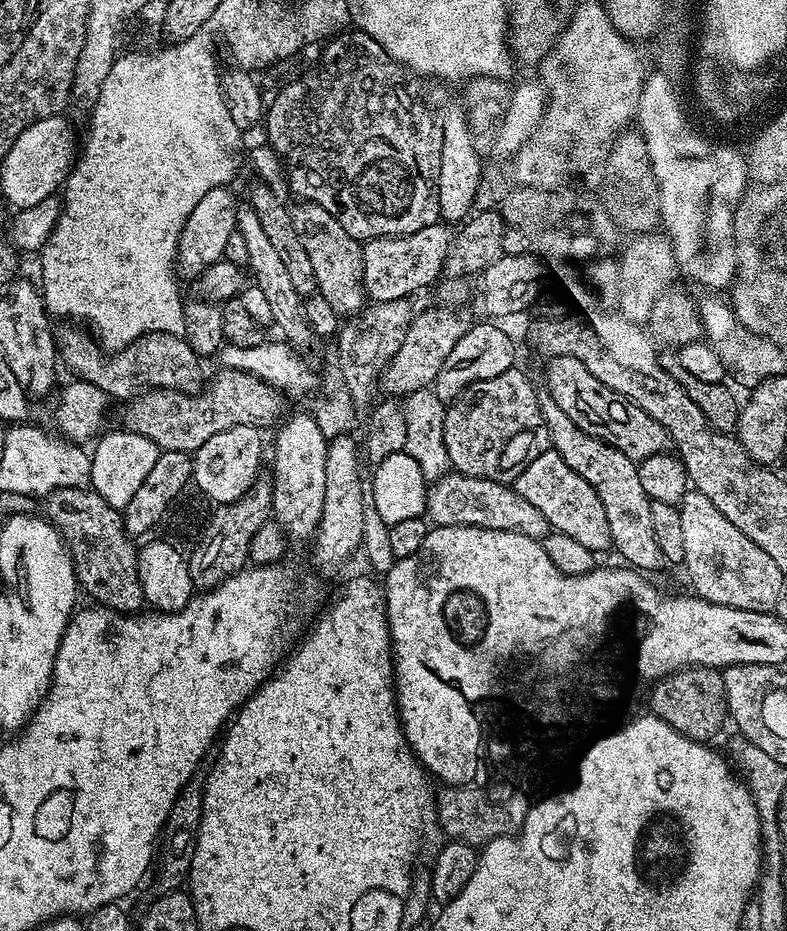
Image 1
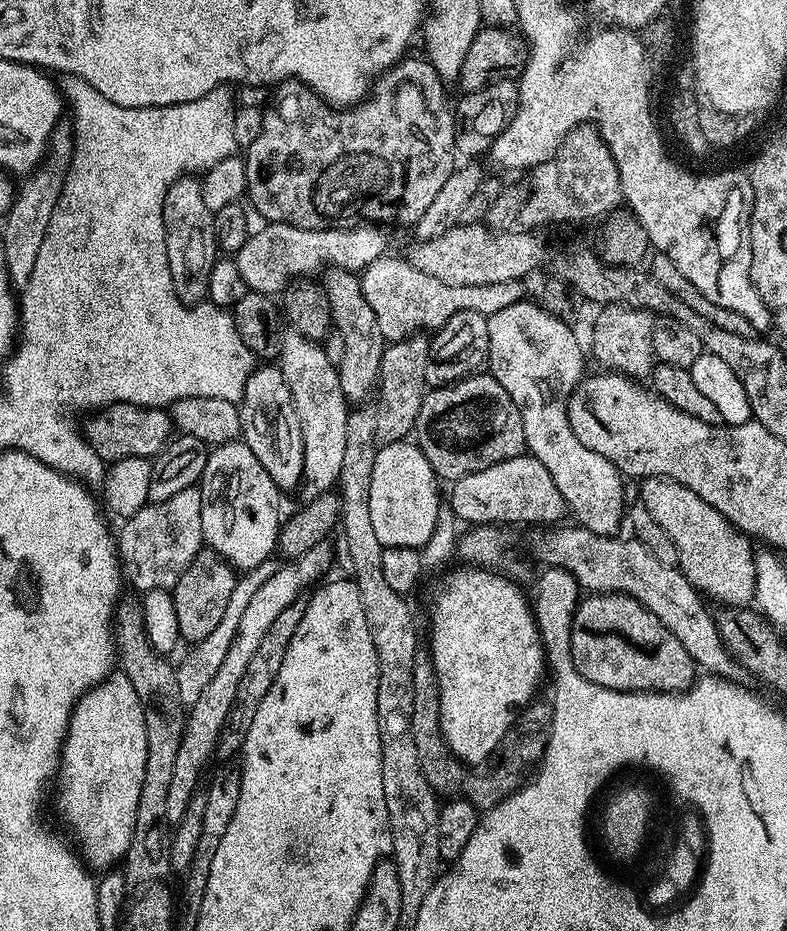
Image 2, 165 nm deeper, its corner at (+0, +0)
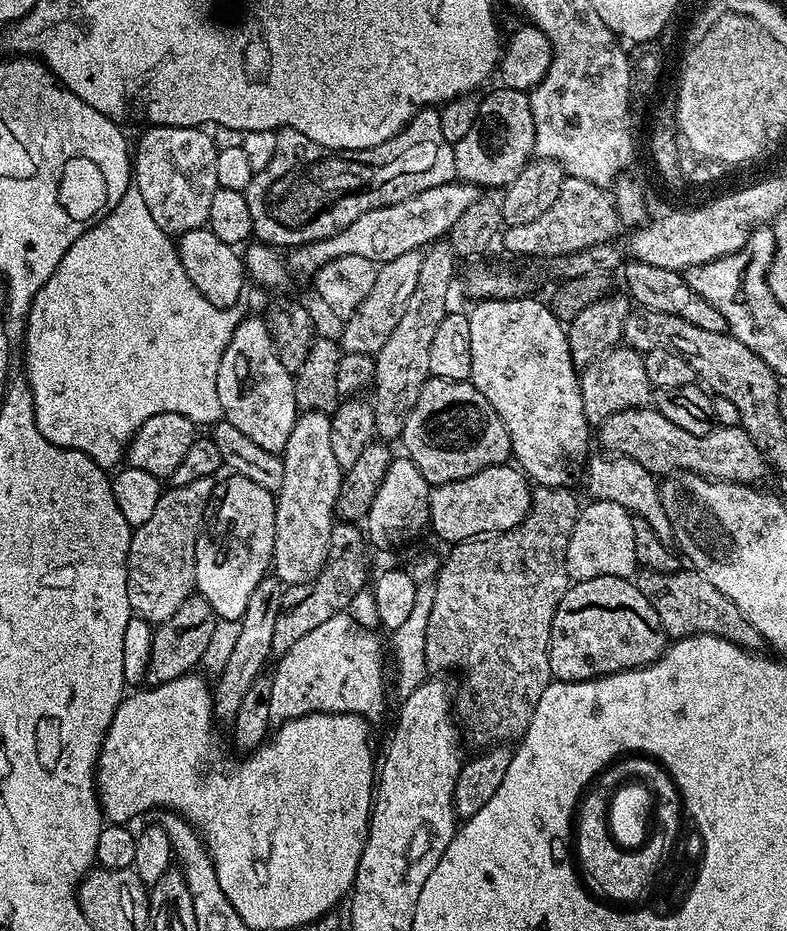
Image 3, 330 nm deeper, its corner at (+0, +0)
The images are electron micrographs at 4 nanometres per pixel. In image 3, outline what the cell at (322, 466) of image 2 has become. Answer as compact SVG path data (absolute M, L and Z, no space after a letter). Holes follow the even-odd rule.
M301 411L282 453L284 473L276 496L276 533L272 563L281 584L304 584L320 573L328 557L328 543L340 489L342 469L330 446L332 417L326 412Z

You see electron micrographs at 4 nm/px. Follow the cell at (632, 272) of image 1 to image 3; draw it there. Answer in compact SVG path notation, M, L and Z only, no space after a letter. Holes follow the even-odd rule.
M629 346L609 348L579 373L580 393L589 425L599 426L610 414L618 414L627 408L639 408L653 399L654 389L646 376L646 366L641 353Z

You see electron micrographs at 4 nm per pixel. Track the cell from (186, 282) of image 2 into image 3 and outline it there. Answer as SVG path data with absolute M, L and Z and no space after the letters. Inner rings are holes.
M145 127L140 141L134 144L134 180L152 211L154 222L165 233L183 234L205 227L210 218L210 202L218 187L218 144L207 136L203 127Z

